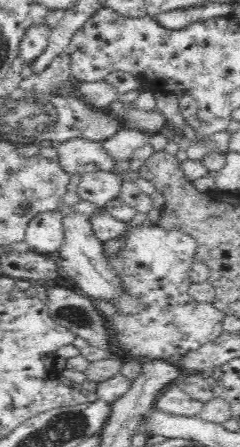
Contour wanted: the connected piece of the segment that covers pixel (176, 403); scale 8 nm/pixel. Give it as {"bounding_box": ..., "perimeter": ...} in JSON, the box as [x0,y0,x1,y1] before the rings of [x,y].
{"bounding_box":[154,382,203,416],"perimeter":[[[174,382],[168,384],[157,396],[154,408],[166,414],[197,416],[203,402],[190,398]]]}

